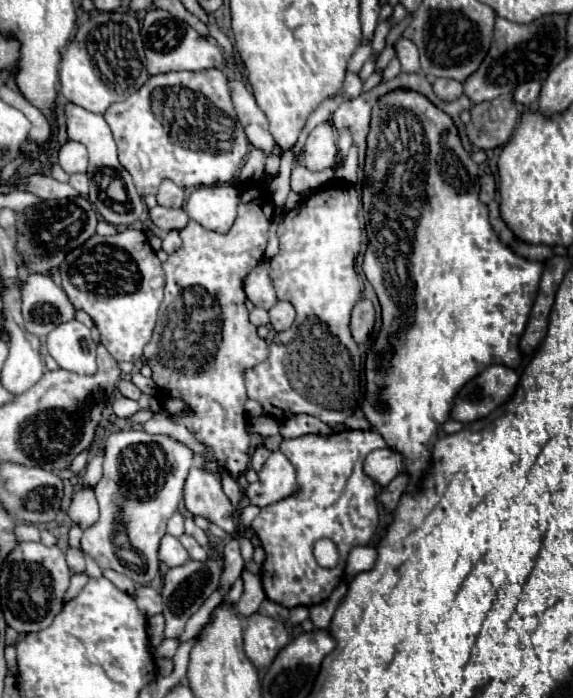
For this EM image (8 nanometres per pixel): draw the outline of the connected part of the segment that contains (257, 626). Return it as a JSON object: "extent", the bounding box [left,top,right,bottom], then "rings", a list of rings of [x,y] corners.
{"extent":[244,613,290,669],"rings":[[[260,613],[248,617],[244,629],[244,653],[258,669],[268,667],[288,641],[290,633],[282,621]]]}

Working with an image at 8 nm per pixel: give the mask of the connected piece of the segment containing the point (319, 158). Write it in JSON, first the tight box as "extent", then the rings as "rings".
{"extent":[304,123,338,171],"rings":[[[322,123],[308,135],[304,151],[304,167],[308,171],[324,171],[334,165],[336,151],[338,151],[338,133],[330,123]]]}

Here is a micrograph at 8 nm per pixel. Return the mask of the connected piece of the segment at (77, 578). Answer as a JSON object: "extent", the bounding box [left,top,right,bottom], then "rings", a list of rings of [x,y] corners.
{"extent":[66,573,88,601],"rings":[[[78,573],[78,575],[72,575],[72,581],[70,581],[70,587],[68,587],[68,591],[66,591],[66,601],[68,599],[72,599],[84,585],[88,583],[88,575],[86,573]]]}

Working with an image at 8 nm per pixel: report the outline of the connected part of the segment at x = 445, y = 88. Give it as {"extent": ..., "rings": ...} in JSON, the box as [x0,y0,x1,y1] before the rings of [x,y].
{"extent":[434,77,462,101],"rings":[[[438,77],[434,81],[434,91],[438,93],[440,99],[446,99],[446,101],[452,101],[452,99],[458,99],[462,95],[462,83],[456,81],[456,79],[448,79],[448,77]]]}

